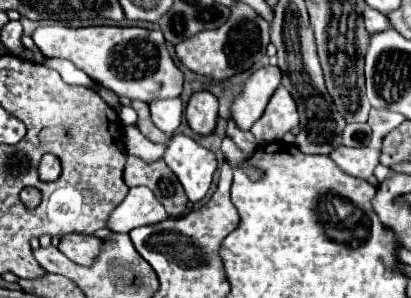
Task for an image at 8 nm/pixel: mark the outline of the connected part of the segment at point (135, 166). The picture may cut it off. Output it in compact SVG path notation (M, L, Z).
M128 157L124 169L124 181L128 185L146 185L166 207L170 217L178 217L186 211L188 197L180 181L170 173L170 167L164 161L146 163L140 157Z

